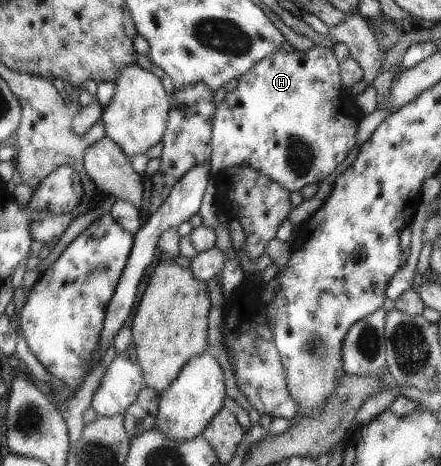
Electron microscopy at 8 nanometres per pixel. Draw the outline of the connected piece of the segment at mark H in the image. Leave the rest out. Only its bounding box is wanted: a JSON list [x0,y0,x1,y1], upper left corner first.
[209,46,358,191]

